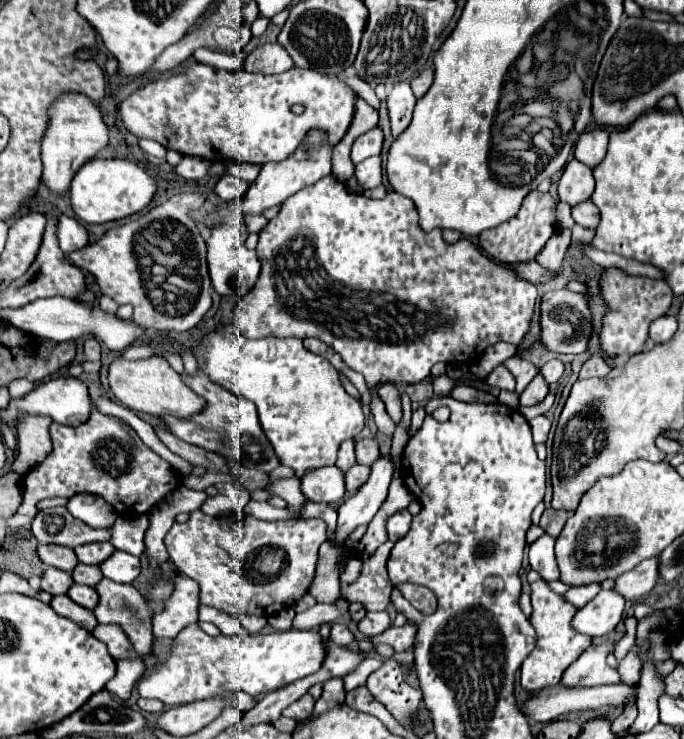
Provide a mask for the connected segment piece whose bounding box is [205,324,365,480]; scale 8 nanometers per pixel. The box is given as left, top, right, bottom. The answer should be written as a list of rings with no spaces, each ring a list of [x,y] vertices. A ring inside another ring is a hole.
[[[233,324],[215,328],[207,338],[207,376],[257,406],[261,428],[275,456],[295,470],[295,478],[301,480],[307,470],[333,466],[339,444],[363,430],[361,402],[345,392],[337,370],[325,358],[303,348],[301,338],[247,340]]]

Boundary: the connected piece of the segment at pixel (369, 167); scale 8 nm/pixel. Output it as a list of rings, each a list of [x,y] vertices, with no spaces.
[[[371,156],[355,166],[355,176],[363,188],[377,188],[383,182],[383,168],[381,168],[381,156]]]

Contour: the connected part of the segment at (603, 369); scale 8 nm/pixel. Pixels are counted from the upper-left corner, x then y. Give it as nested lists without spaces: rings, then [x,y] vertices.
[[[593,354],[581,368],[579,372],[579,378],[585,380],[585,378],[591,378],[591,376],[607,376],[607,372],[611,370],[611,366],[605,362],[605,358],[601,354]]]

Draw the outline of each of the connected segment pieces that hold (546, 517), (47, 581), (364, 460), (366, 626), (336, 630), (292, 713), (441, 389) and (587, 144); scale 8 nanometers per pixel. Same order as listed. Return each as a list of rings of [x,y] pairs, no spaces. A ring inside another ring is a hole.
[[[547,508],[547,510],[543,512],[543,516],[541,516],[539,526],[541,526],[547,534],[551,534],[551,536],[557,538],[557,536],[561,534],[561,530],[563,530],[567,518],[569,518],[569,512],[567,512],[567,510],[553,510],[553,508]]]
[[[45,568],[43,572],[43,580],[41,580],[41,590],[49,592],[51,596],[55,594],[67,594],[67,590],[73,586],[73,578],[71,574],[57,570],[57,568]]]
[[[363,438],[357,442],[355,446],[355,454],[357,454],[357,462],[359,464],[375,464],[381,456],[381,450],[379,450],[379,444],[375,438]]]
[[[367,612],[365,618],[359,622],[359,630],[367,636],[373,638],[377,634],[381,634],[383,630],[389,628],[389,614],[387,612]]]
[[[331,624],[331,642],[335,644],[349,644],[353,640],[353,634],[349,632],[349,628],[345,624]]]
[[[305,694],[301,696],[299,700],[295,700],[293,704],[289,704],[285,710],[283,710],[283,716],[289,716],[289,718],[295,718],[295,720],[305,720],[311,710],[313,710],[313,704],[315,704],[315,698]]]
[[[437,376],[437,378],[431,378],[433,380],[433,392],[437,396],[447,396],[453,388],[453,380],[449,376]]]
[[[593,128],[589,132],[583,132],[575,144],[573,156],[587,164],[589,168],[595,168],[607,152],[607,138],[609,134],[603,128]]]

